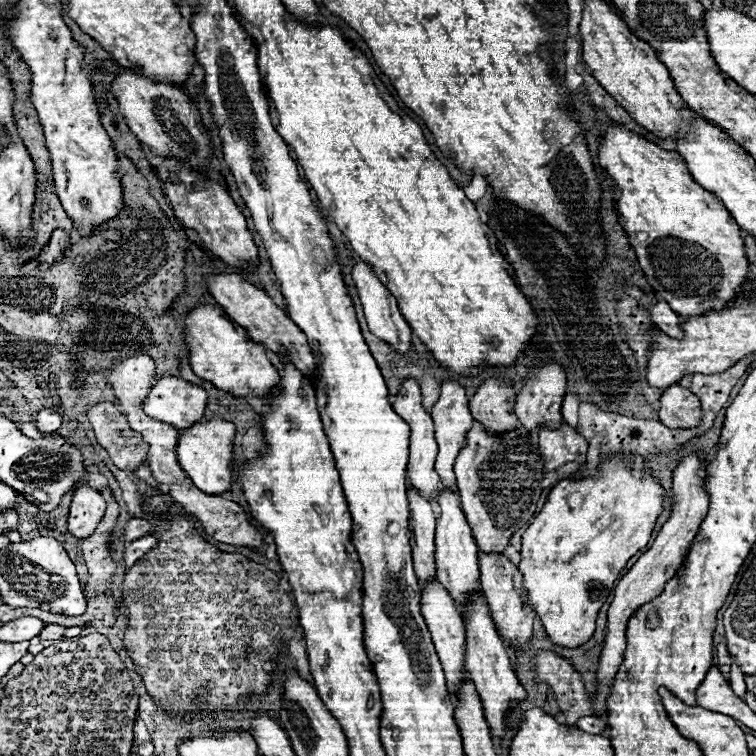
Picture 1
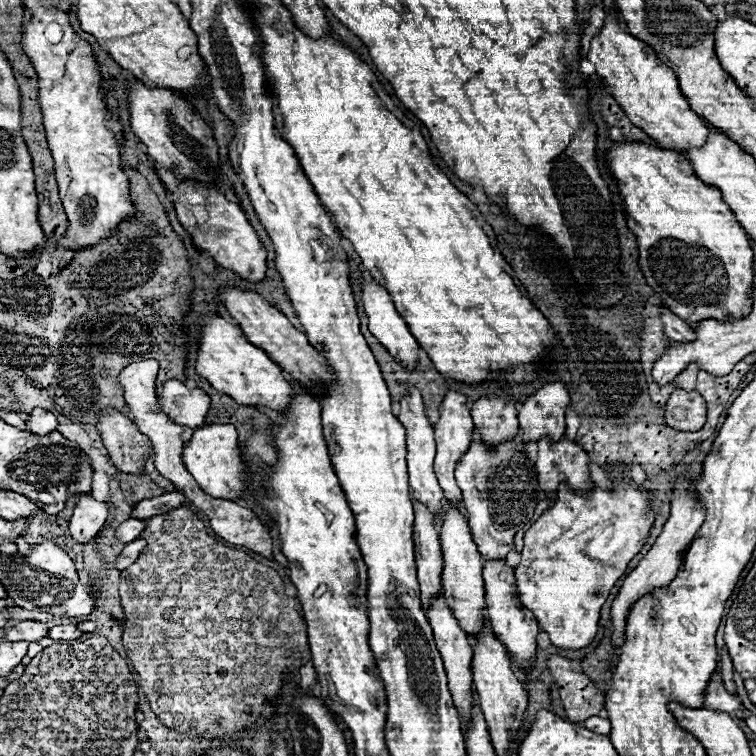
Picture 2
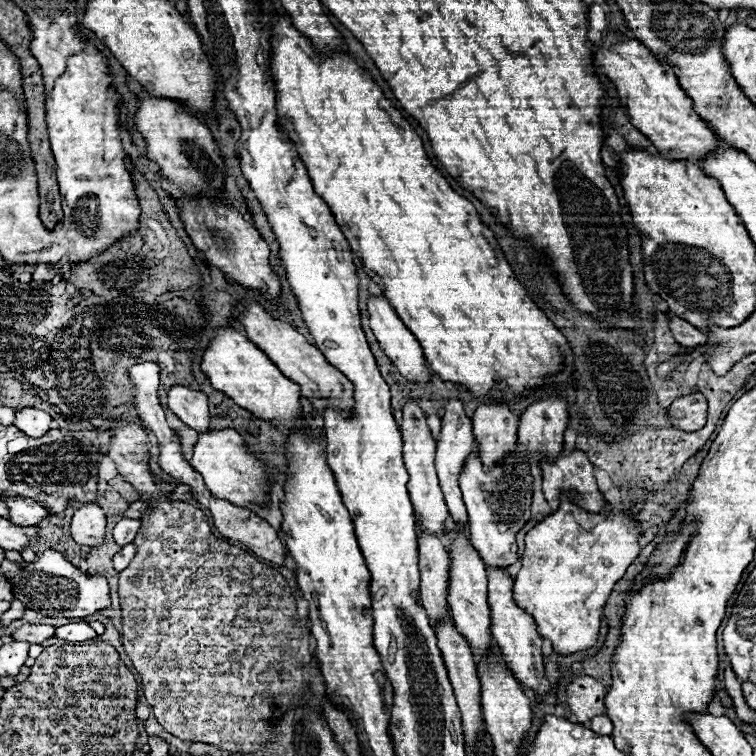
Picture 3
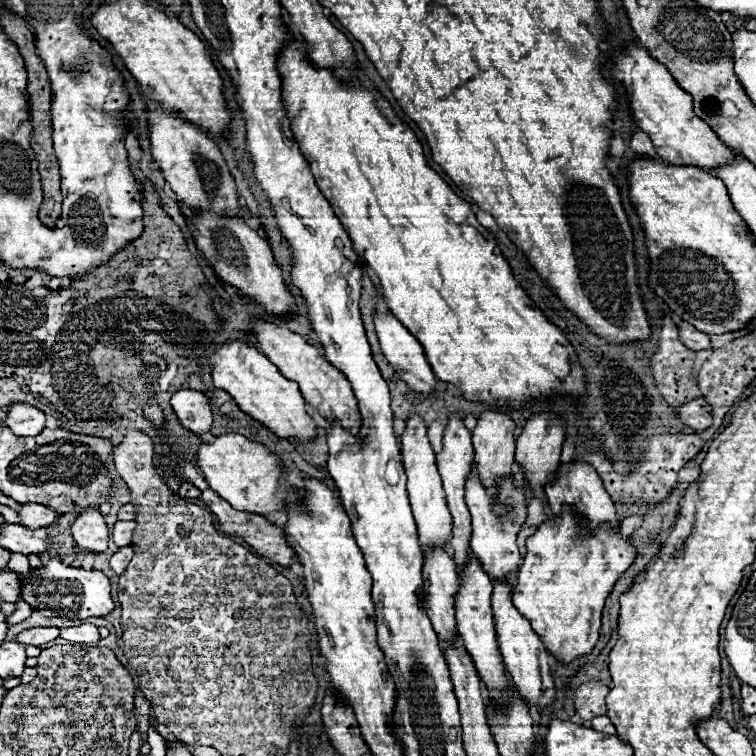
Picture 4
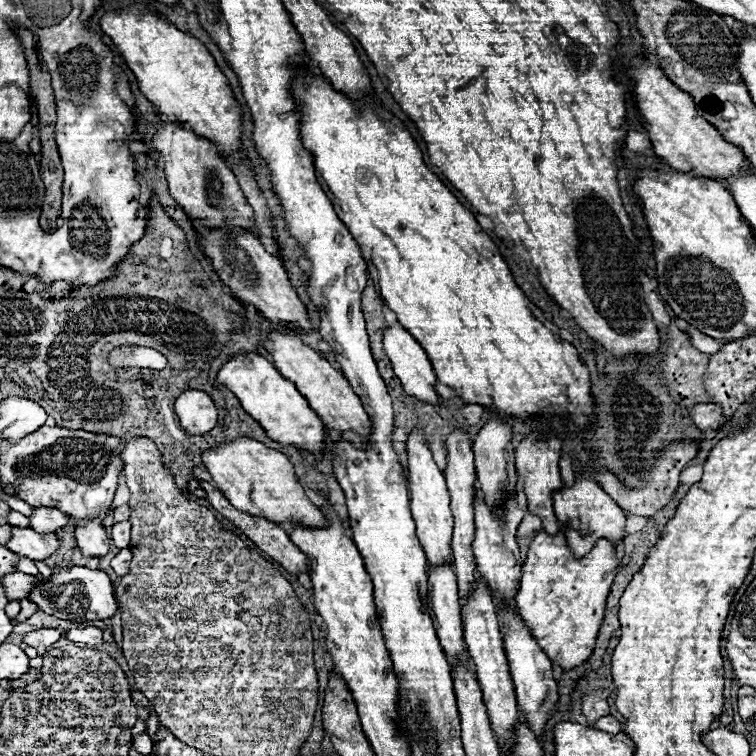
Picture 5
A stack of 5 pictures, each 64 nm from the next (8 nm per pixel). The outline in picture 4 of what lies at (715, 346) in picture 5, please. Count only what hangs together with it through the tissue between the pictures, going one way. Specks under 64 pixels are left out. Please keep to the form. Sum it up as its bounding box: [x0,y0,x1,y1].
[678,320,710,350]

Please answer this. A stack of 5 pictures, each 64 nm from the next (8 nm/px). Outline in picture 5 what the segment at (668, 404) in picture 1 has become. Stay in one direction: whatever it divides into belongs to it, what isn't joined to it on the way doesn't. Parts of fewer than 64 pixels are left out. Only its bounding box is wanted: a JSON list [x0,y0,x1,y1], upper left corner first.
[688,404,722,430]

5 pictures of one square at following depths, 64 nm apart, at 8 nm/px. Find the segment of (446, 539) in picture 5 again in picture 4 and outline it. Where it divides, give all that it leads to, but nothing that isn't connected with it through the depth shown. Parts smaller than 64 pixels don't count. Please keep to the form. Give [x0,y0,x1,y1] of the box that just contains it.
[402,414,452,546]

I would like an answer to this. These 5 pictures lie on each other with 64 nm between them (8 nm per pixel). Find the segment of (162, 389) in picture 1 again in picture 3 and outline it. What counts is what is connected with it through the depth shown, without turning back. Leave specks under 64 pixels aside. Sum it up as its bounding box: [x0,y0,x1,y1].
[166,384,210,432]

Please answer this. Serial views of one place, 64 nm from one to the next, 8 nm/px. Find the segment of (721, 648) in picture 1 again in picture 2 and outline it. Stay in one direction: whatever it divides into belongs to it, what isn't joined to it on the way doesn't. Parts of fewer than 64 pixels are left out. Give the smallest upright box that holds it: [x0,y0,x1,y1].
[720,648,736,694]

